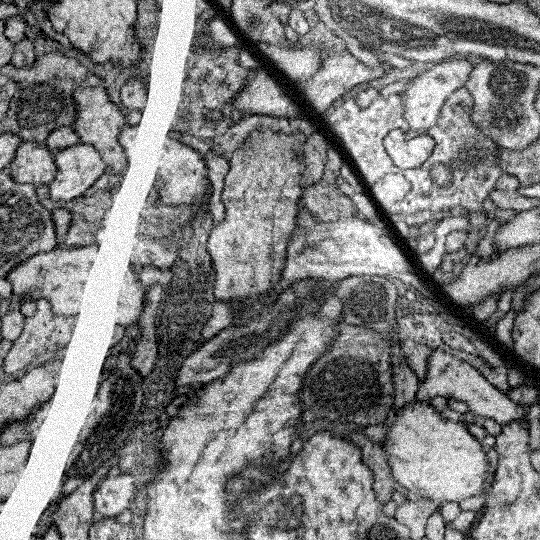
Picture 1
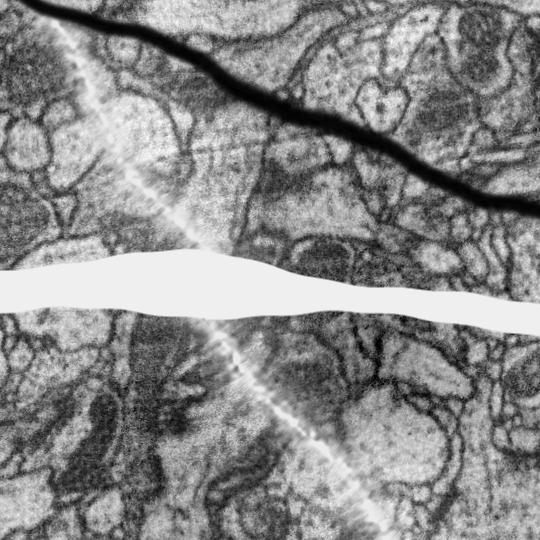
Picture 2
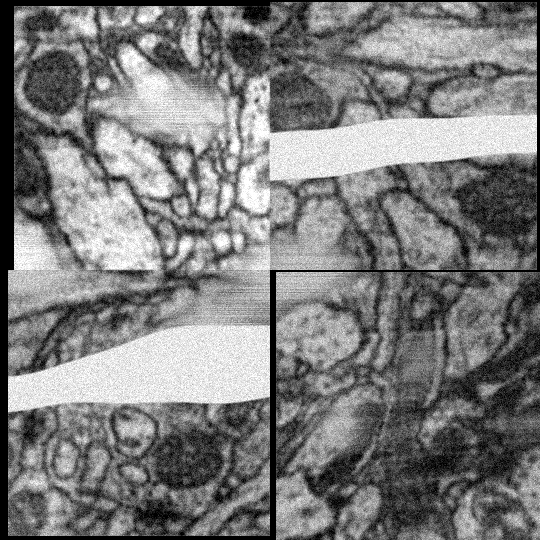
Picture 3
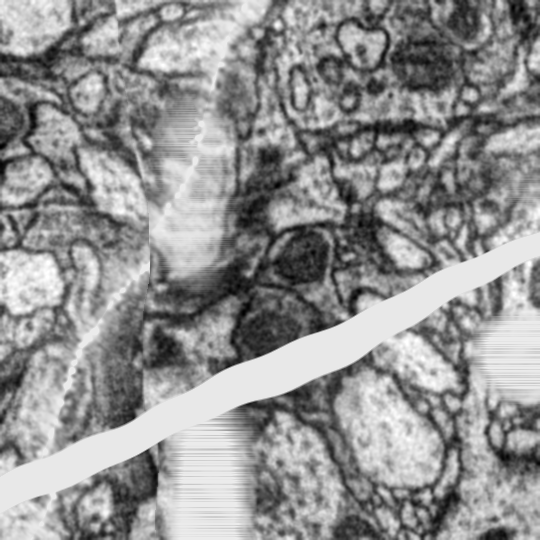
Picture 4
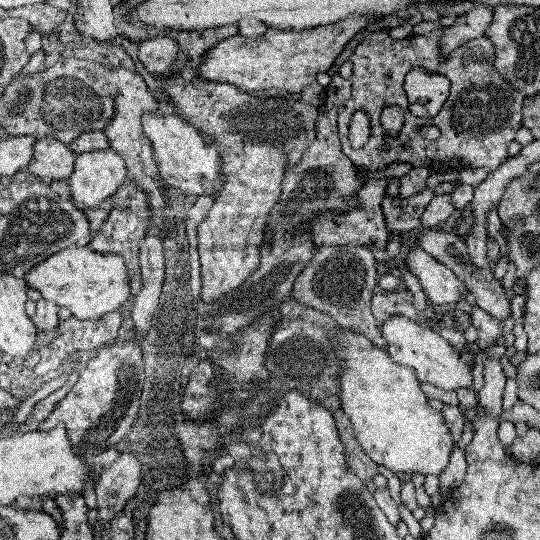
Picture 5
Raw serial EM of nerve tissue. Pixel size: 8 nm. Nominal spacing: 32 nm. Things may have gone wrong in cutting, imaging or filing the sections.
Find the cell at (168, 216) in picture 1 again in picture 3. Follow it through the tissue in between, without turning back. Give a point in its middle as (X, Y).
(361, 281)

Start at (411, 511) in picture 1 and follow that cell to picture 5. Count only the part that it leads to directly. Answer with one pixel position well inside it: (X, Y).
(385, 501)

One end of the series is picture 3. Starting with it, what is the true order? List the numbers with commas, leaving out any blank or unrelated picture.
3, 5, 4, 2, 1

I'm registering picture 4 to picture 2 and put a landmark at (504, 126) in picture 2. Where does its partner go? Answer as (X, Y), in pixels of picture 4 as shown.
(488, 86)

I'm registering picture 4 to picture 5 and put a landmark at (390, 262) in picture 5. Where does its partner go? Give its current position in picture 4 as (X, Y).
(350, 235)

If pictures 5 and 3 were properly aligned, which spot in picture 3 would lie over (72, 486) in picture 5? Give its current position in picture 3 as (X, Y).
(310, 528)

